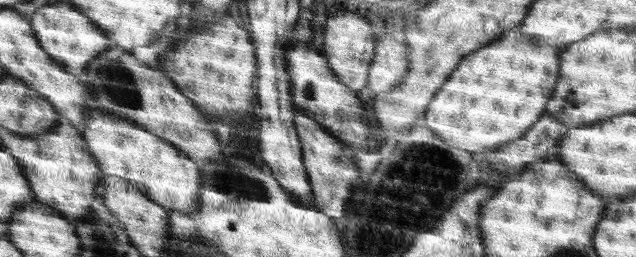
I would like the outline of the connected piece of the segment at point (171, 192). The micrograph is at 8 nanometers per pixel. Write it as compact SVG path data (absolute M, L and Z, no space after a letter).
M97 107L87 109L83 126L78 126L87 142L87 150L91 152L105 175L133 181L145 194L169 211L190 213L196 211L199 190L203 190L201 168L189 156L182 153L165 139L159 138L150 131L139 126L123 124L123 120L115 122L113 118L97 112Z

